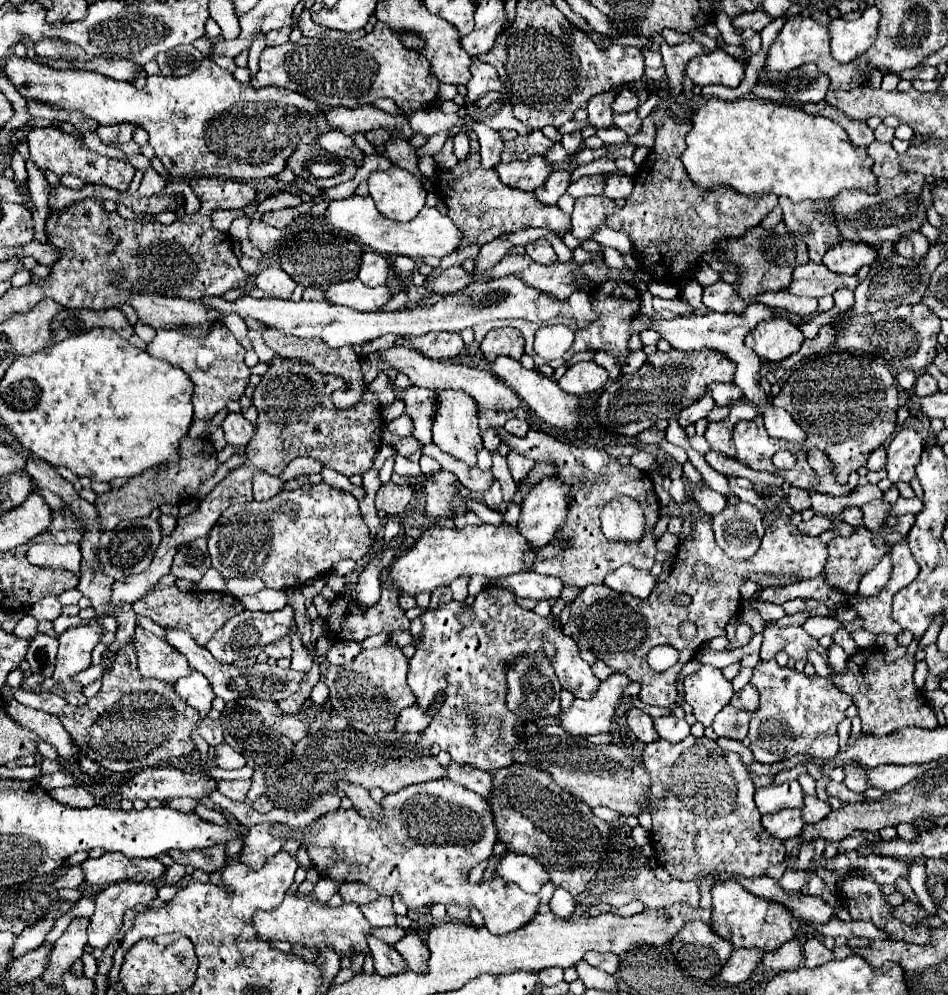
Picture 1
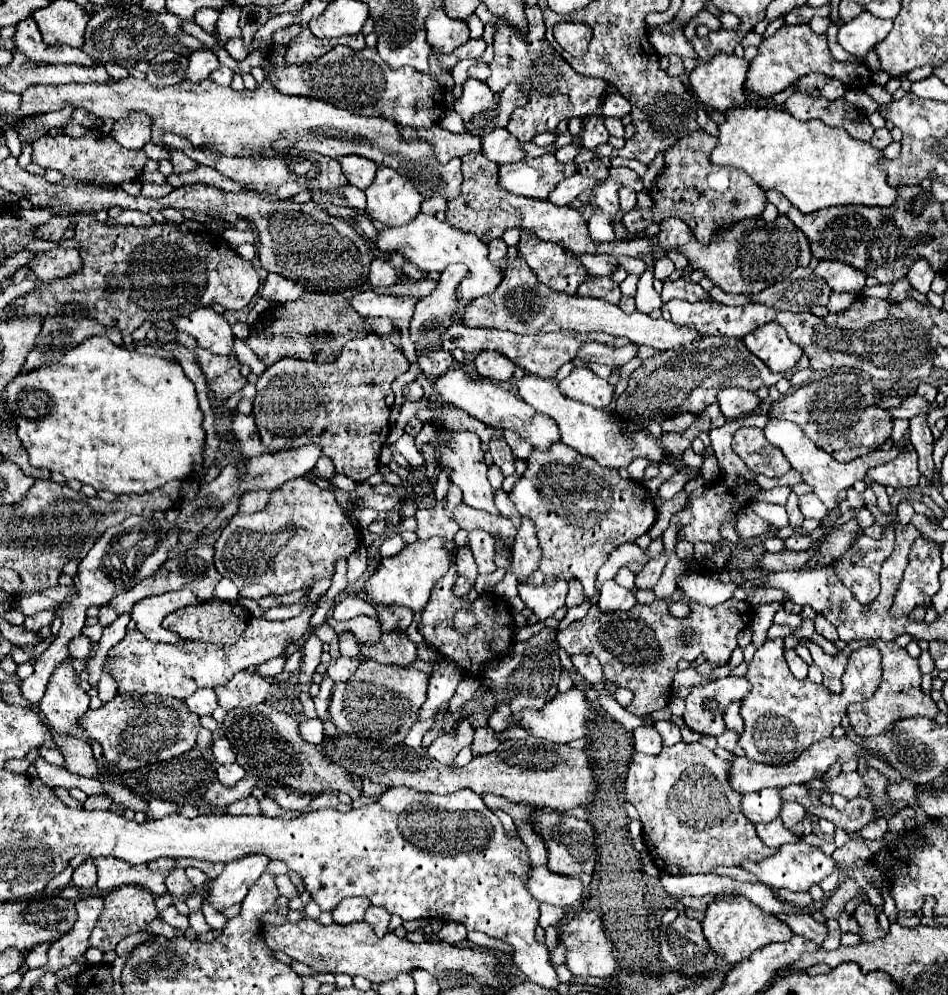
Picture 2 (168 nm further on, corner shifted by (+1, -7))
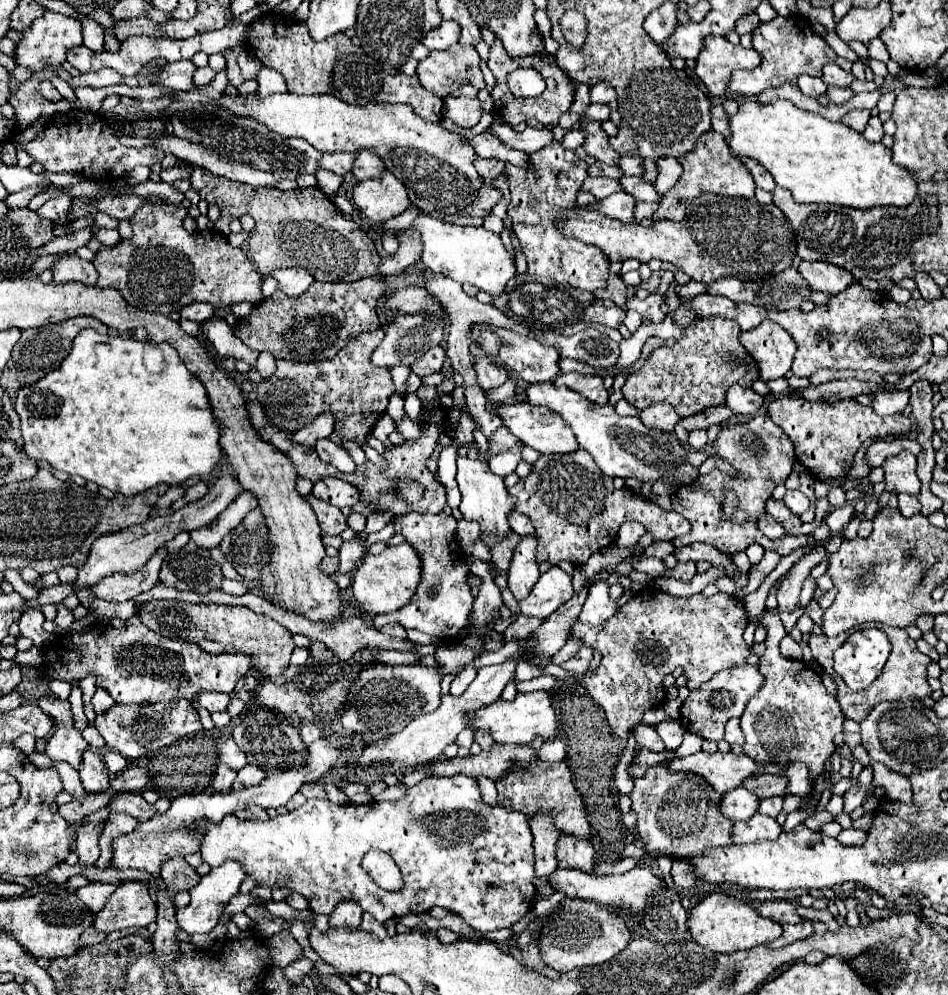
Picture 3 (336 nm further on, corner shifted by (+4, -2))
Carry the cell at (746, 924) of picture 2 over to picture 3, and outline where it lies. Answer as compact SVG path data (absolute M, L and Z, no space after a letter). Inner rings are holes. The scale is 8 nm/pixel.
M709 894L705 896L689 914L689 932L697 944L711 952L731 954L737 950L749 950L753 946L771 942L783 934L781 924L775 920L763 918L753 904L745 902L743 898L731 896L731 894Z

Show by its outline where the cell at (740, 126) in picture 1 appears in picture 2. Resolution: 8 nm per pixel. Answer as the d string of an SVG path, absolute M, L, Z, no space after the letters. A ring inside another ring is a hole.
M736 107L726 113L726 121L720 125L718 139L720 143L710 155L710 161L714 165L736 167L746 171L756 183L762 185L762 189L780 191L794 207L804 213L814 213L832 205L890 207L896 201L896 189L888 185L888 175L878 165L878 161L882 159L882 151L874 149L870 143L850 137L844 129L824 125L820 119L810 119L802 123L782 109Z

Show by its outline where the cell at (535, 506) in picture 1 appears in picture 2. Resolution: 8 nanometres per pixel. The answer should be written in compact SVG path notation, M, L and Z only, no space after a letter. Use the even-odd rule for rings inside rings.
M522 519L522 527L518 529L516 543L512 547L512 573L518 577L518 581L526 581L532 577L532 573L538 569L542 559L542 549L538 545L536 527L532 525L532 519Z

